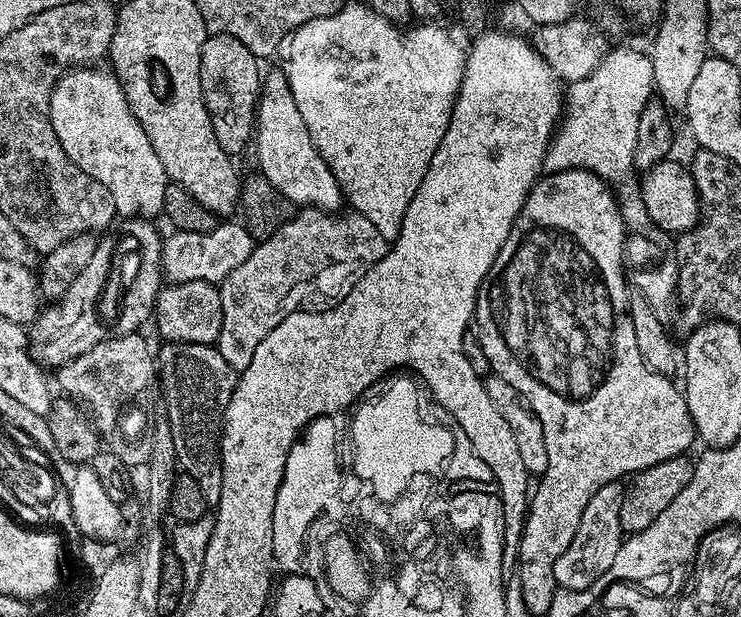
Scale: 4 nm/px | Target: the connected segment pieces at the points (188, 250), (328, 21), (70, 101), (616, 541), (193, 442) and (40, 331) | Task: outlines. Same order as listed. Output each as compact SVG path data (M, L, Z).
M220 222L214 230L210 230L210 234L190 234L189 232L173 231L172 237L169 235L164 242L164 253L162 254L162 272L165 277L173 284L181 284L182 282L210 282L219 285L220 281L227 278L230 270L238 270L238 266L242 266L242 262L246 262L246 258L250 258L254 247L254 241L243 223L228 224L232 222Z
M348 2L334 14L314 18L297 28L286 44L286 49L288 48L288 68L286 67L288 85L292 91L294 106L298 106L298 114L302 114L302 122L306 122L306 130L310 130L310 138L314 142L314 146L330 166L343 199L347 203L349 200L352 203L349 205L355 211L370 218L370 222L374 222L378 234L382 234L382 238L386 238L389 242L400 237L400 227L402 226L402 218L406 214L406 208L410 206L418 186L422 186L422 178L426 178L426 170L446 134L446 126L452 117L456 97L460 94L466 59L465 49L463 47L460 49L452 41L451 34L436 24L420 24L417 28L410 29L409 32L403 32L400 28L403 27L397 26L384 16L379 16L371 8L365 8L363 3L352 4L352 2Z
M100 66L69 68L52 91L50 122L62 150L66 150L66 158L83 172L91 172L99 184L106 186L110 198L114 198L117 217L156 218L163 213L166 186L170 183L168 175L162 170L162 162L158 162L146 130L142 130L138 118L134 118L134 110L130 110L130 102L126 102L126 94L111 71L103 72Z
M617 482L602 486L594 498L590 498L586 510L582 510L582 522L578 522L578 531L574 542L566 546L566 554L554 562L554 578L563 590L586 590L594 581L605 574L618 558L618 550L626 539L622 530L622 498L625 485Z
M210 344L159 345L158 384L164 387L162 410L170 422L170 438L174 438L174 454L179 471L194 478L209 506L222 498L222 458L220 434L224 431L224 411L230 406L238 373Z
M103 238L97 239L96 249L90 262L70 284L63 297L55 306L45 307L36 317L30 328L28 349L32 359L45 370L55 370L74 362L86 350L94 350L105 339L106 331L100 325L100 316L96 313L96 303L104 292L104 283L108 280L108 271L112 268L112 244Z

